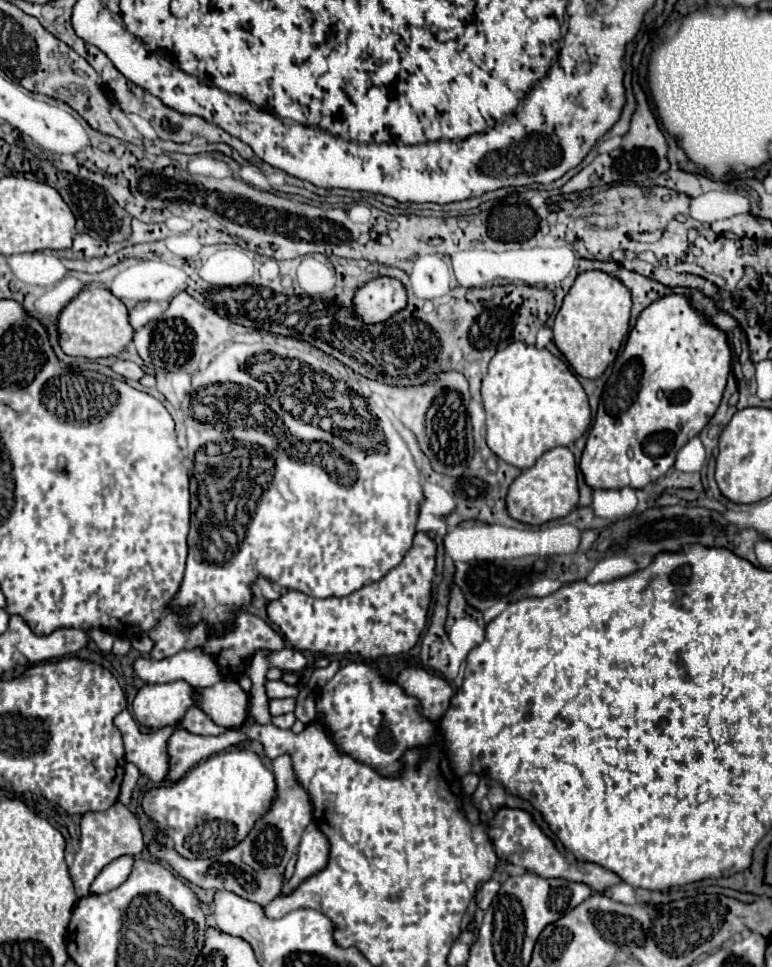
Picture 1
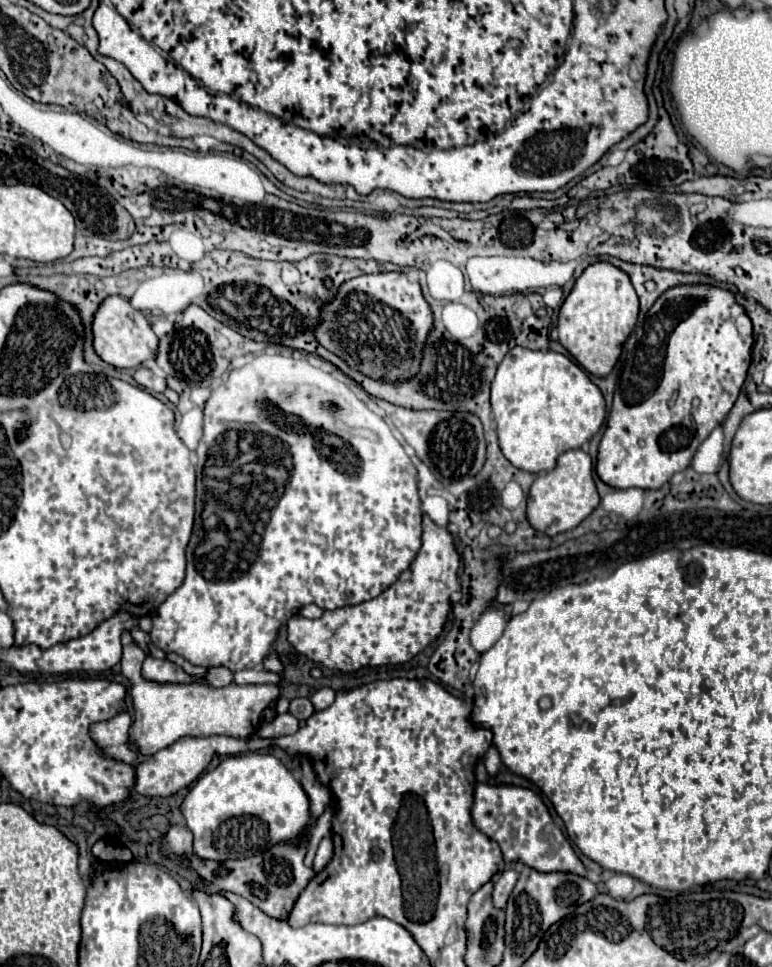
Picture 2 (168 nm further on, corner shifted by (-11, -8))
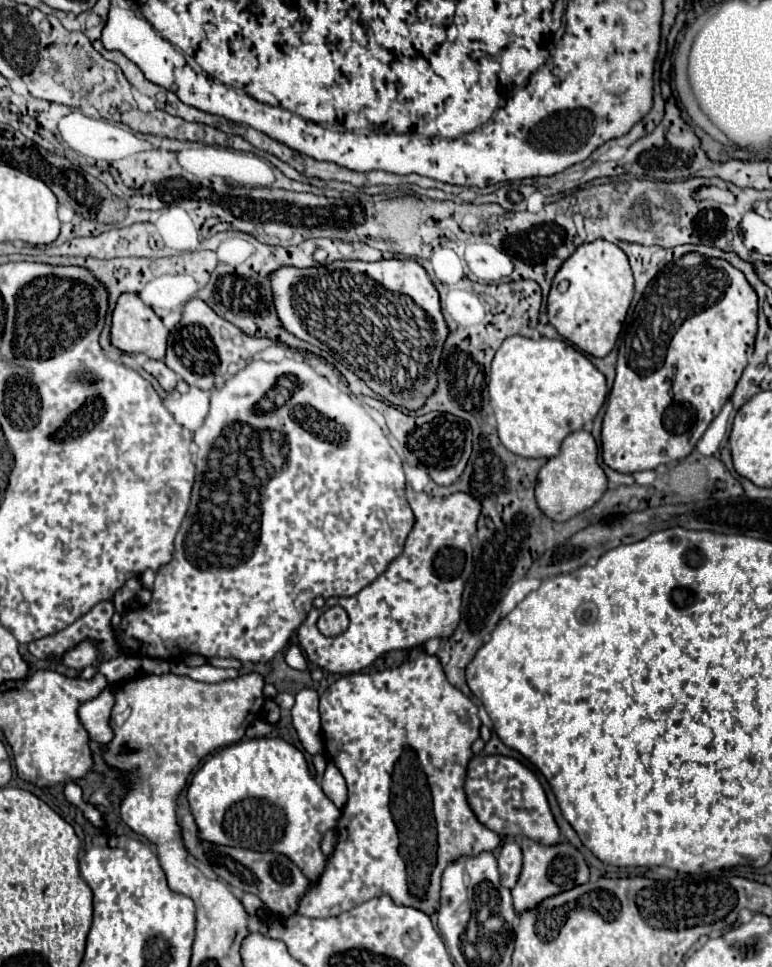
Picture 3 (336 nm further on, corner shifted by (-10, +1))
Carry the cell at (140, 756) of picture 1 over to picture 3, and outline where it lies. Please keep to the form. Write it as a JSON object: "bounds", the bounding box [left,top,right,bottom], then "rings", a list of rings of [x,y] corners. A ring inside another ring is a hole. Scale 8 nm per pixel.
{"bounds":[77,689,115,743],"rings":[[[103,689],[95,699],[85,701],[77,715],[87,729],[87,733],[97,741],[97,743],[109,743],[111,741],[111,727],[109,727],[109,711],[115,703],[113,691]]]}

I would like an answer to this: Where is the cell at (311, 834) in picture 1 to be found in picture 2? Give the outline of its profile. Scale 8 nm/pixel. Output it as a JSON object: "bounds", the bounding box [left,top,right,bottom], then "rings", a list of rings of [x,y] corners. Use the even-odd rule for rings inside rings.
{"bounds":[314,836,334,874],"rings":[[[324,836],[318,850],[316,850],[316,858],[314,858],[314,872],[320,874],[324,870],[324,866],[330,862],[334,854],[334,846],[332,846],[332,838],[330,836]]]}

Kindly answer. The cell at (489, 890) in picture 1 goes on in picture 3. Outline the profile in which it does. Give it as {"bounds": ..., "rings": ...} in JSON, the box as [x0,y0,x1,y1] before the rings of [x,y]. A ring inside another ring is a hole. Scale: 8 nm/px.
{"bounds":[499,841,521,889],"rings":[[[505,841],[499,849],[499,873],[501,883],[509,889],[515,887],[521,873],[521,847],[517,841]]]}

